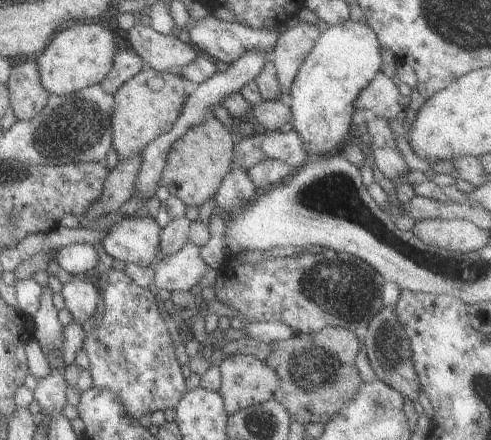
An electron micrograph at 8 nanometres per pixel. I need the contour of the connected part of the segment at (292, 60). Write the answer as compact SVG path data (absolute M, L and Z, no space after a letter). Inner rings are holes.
M298 22L295 27L287 28L281 33L272 49L268 51L268 60L275 67L275 77L283 98L288 93L299 65L319 35L321 31L315 25L309 22Z

